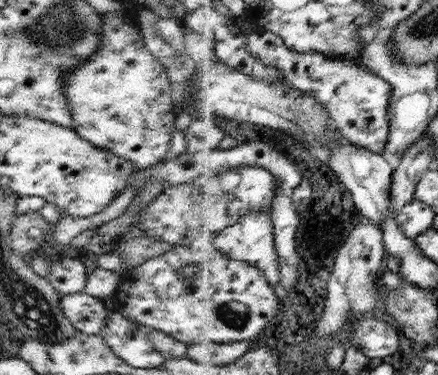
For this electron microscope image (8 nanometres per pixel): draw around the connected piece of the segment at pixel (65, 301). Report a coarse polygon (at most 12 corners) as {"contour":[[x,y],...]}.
{"contour":[[84,291],[61,294],[65,316],[80,332],[98,335],[110,309]]}

